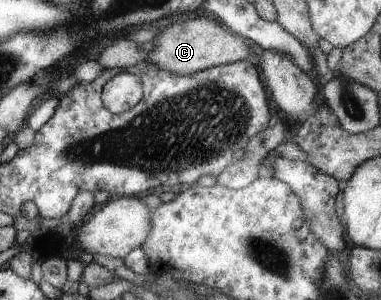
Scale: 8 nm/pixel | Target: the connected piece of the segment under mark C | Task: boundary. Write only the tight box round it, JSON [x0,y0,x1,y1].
[147,17,250,75]

